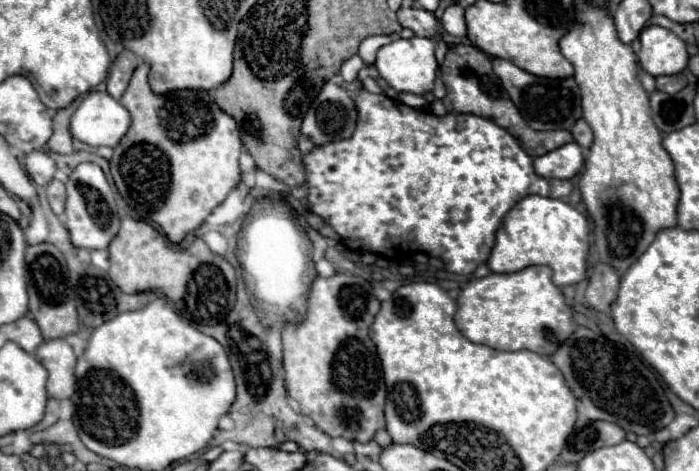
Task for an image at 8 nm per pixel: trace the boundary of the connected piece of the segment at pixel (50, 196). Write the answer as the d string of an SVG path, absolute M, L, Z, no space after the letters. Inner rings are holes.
M51 180L47 184L47 200L55 214L63 214L65 210L65 184L59 180Z

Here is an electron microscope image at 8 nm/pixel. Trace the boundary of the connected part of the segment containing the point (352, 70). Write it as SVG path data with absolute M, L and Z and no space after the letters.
M355 54L355 56L351 56L349 60L345 60L345 62L341 64L341 76L343 76L347 82L353 82L353 80L357 78L357 72L359 72L363 66L365 66L363 60Z

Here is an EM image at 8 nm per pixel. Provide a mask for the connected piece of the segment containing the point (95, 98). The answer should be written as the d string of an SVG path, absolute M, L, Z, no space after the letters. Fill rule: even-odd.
M89 92L69 122L73 138L89 146L115 148L131 124L129 112L107 92Z

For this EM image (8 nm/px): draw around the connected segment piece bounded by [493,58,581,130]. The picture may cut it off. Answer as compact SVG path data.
M493 58L493 68L495 74L501 78L501 84L507 90L509 98L513 100L513 104L519 108L525 122L533 130L571 130L575 122L581 118L581 94L573 78L565 80L539 78L501 58Z

